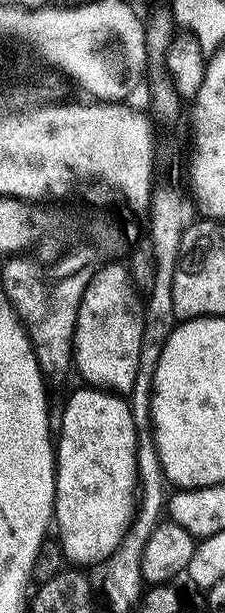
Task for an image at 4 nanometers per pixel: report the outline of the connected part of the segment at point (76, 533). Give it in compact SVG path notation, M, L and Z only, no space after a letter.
M84 391L88 393L72 393L68 397L68 406L64 409L64 414L60 417L60 433L58 429L58 440L54 445L54 452L56 454L56 507L54 510L54 529L60 532L58 535L58 542L60 544L60 550L63 553L63 560L70 563L73 561L73 566L84 567L80 565L96 565L99 566L101 563L107 562L108 557L118 547L118 543L124 537L124 532L127 531L129 525L132 524L133 516L138 508L138 470L136 467L136 428L134 427L134 419L132 418L132 406L123 396L117 395L111 391Z

